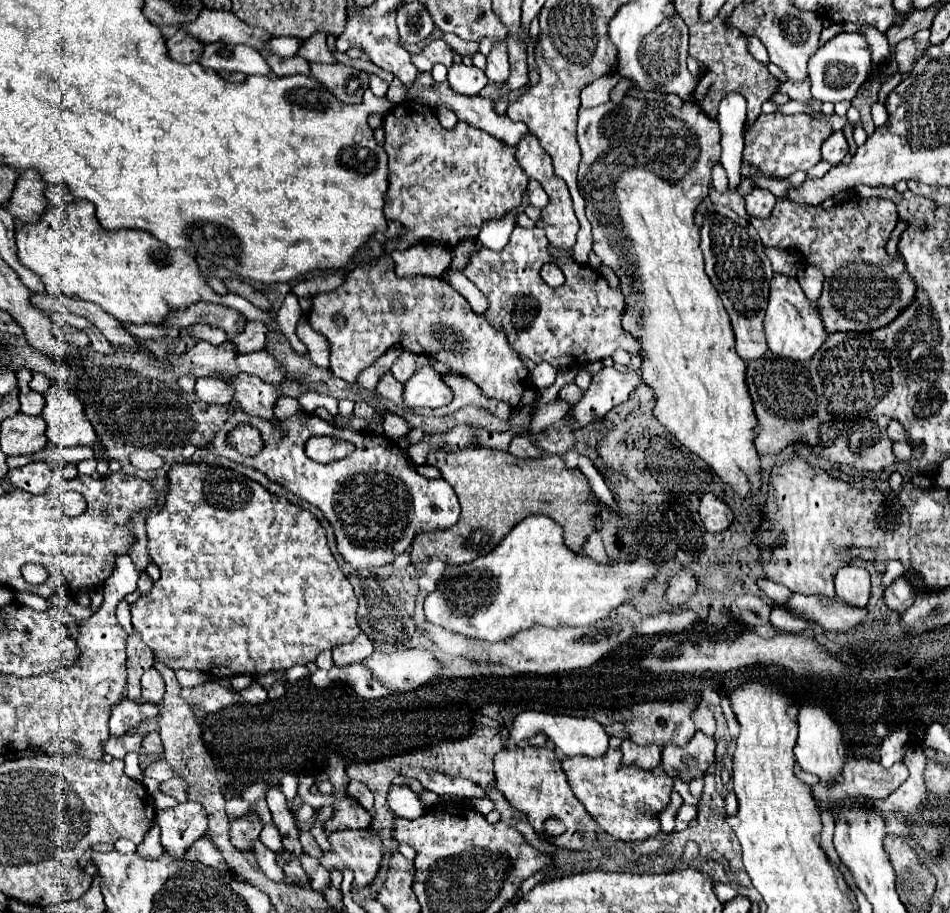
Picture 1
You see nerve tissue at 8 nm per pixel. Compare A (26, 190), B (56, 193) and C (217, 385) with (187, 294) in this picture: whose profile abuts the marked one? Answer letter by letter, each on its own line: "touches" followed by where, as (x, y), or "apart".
A: touches (28, 221)
B: touches (62, 203)
C: apart

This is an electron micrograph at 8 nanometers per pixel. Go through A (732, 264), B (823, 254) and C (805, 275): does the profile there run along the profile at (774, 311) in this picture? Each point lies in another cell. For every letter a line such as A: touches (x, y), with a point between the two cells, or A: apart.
A: touches (765, 312)
B: touches (820, 318)
C: touches (803, 291)

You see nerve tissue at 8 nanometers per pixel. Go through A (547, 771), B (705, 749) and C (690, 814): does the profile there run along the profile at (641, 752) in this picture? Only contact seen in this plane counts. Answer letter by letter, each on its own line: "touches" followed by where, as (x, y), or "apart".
A: apart
B: touches (660, 756)
C: apart

